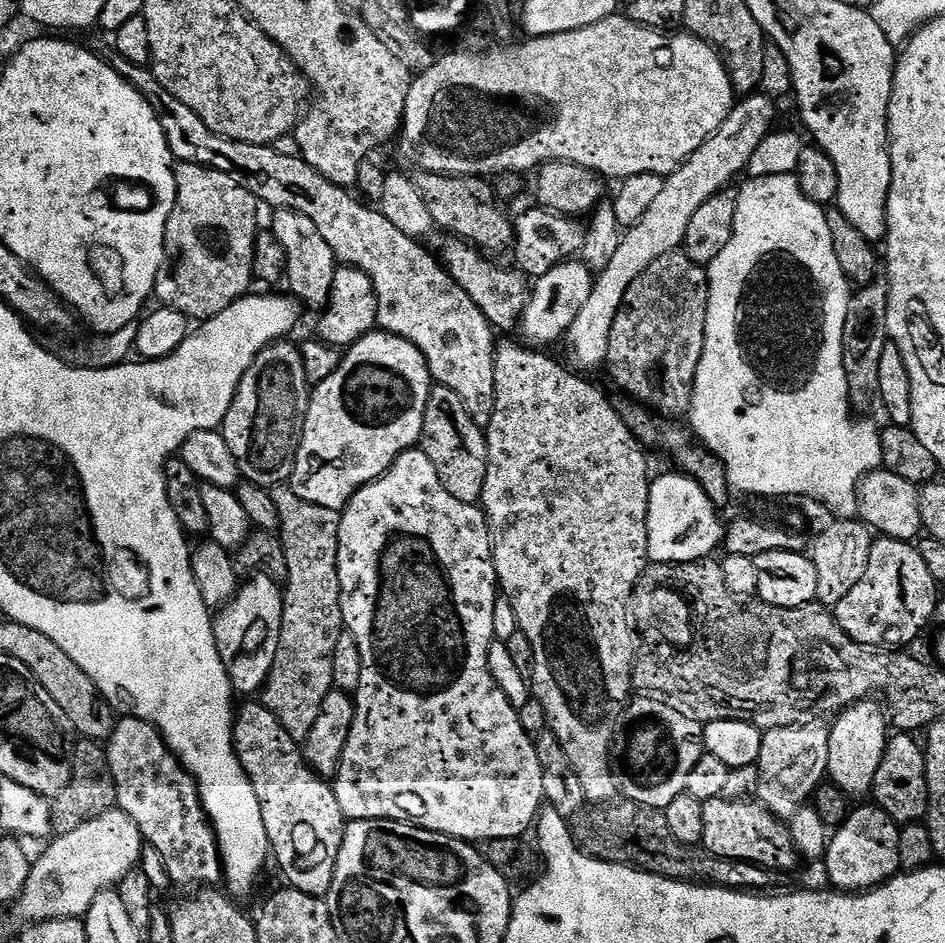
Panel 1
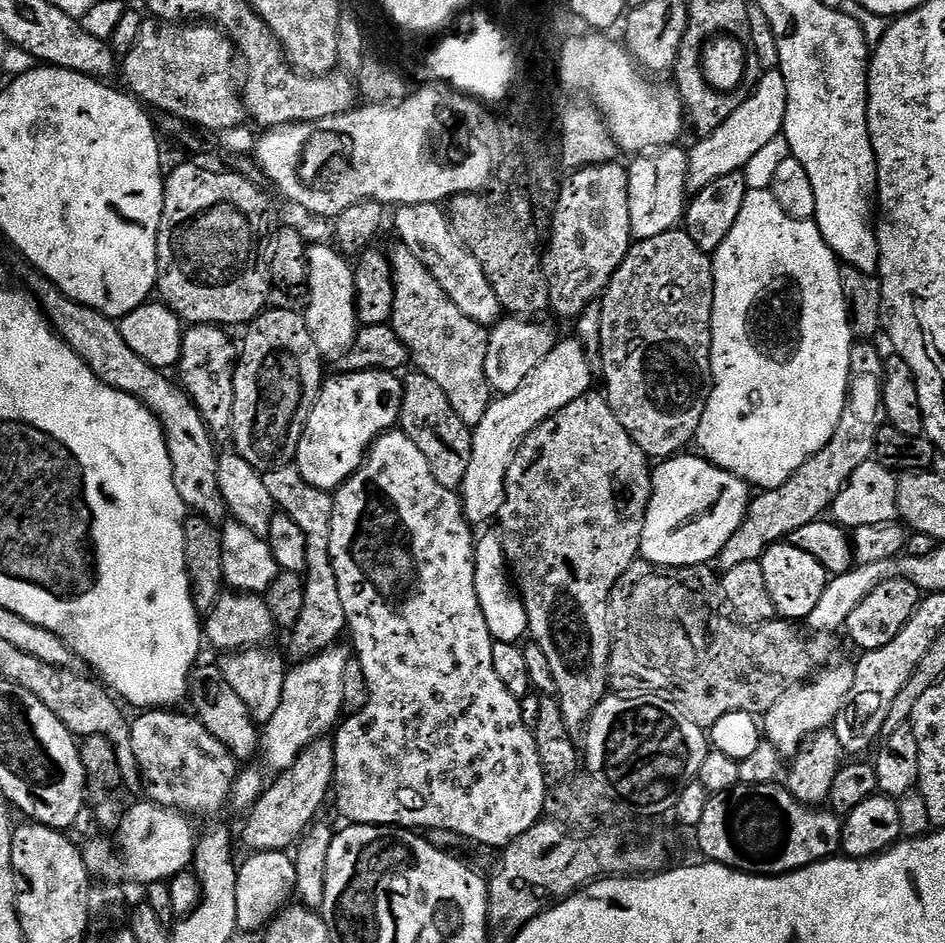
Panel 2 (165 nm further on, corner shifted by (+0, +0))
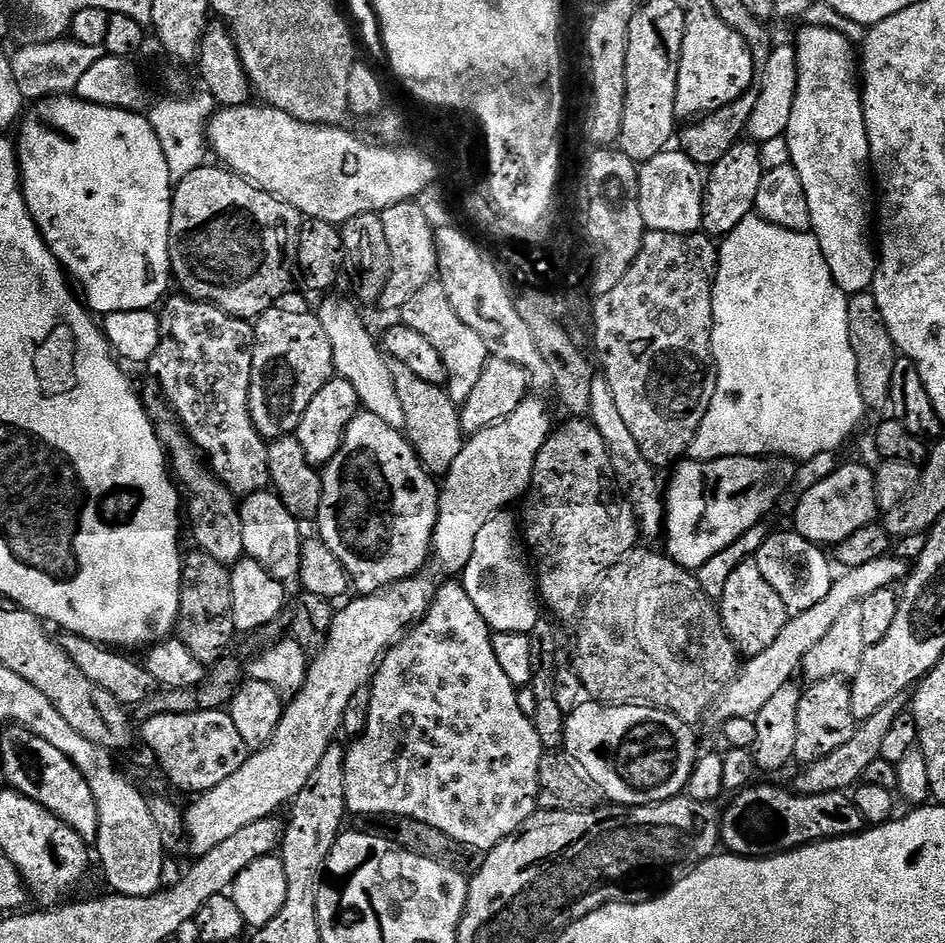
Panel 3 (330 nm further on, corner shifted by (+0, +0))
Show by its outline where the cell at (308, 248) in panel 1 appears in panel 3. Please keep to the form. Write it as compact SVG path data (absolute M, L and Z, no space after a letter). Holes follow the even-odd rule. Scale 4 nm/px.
M328 300L318 309L322 330L326 330L326 338L330 338L330 350L334 354L336 367L335 375L354 386L363 411L378 414L378 418L382 418L386 426L403 429L406 414L402 414L402 401L394 390L389 357L382 351L377 337L375 340L368 333L363 318L356 313L357 305L349 300Z

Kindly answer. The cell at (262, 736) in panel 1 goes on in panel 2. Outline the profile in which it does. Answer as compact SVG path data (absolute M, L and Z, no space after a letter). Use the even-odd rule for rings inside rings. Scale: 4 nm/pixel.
M201 663L192 669L192 678L190 681L190 701L192 700L191 711L196 719L222 742L233 754L237 761L248 762L252 755L259 753L262 748L262 732L255 720L253 720L250 710L246 710L246 702L238 698L237 692L230 687L230 682L222 678L222 670L219 663L212 664Z

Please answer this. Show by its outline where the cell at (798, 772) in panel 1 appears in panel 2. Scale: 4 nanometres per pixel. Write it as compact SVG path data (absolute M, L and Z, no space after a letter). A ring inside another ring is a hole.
M832 662L823 670L817 671L807 682L801 682L783 691L778 702L774 702L774 706L770 706L770 710L762 716L763 735L767 743L776 747L776 755L781 758L795 758L800 747L812 735L831 729L844 708L850 690L854 690L855 677L855 663Z

